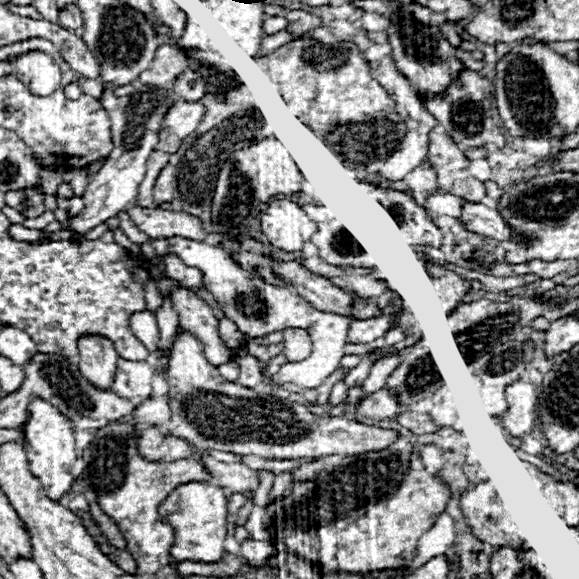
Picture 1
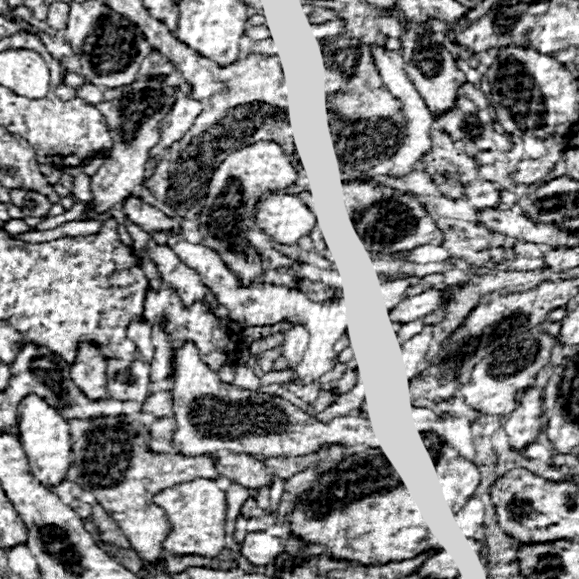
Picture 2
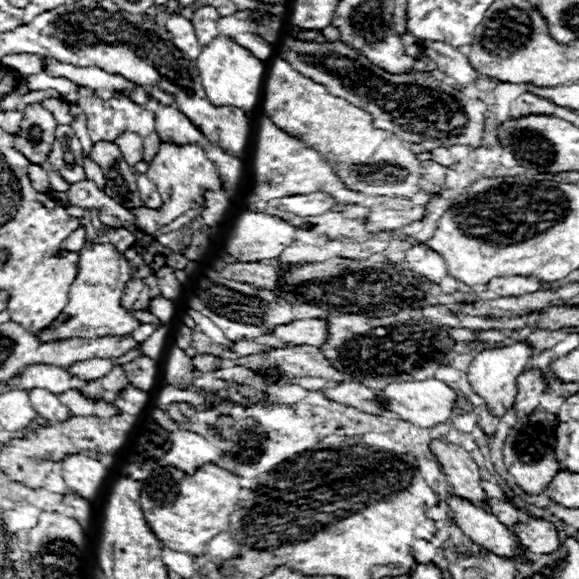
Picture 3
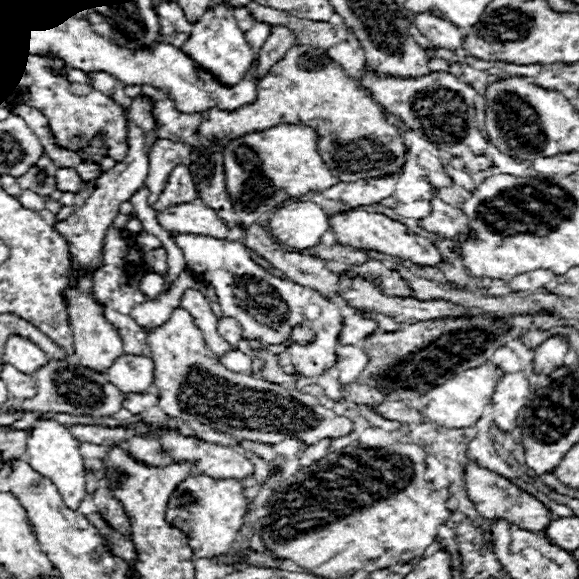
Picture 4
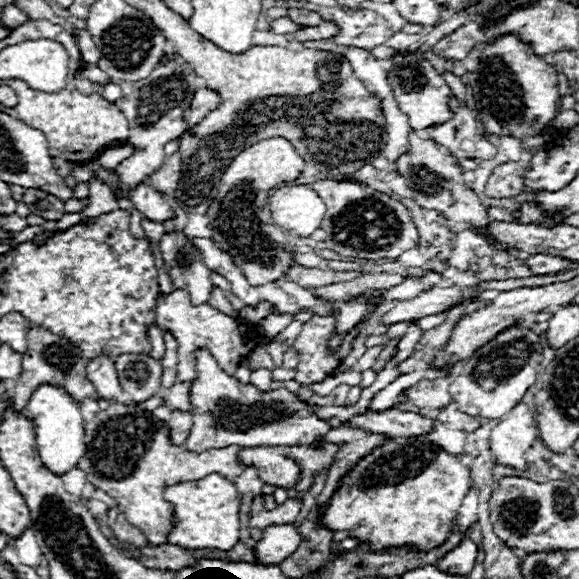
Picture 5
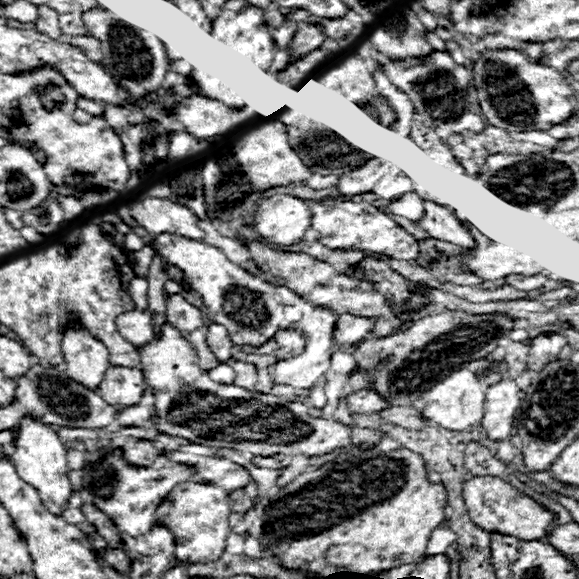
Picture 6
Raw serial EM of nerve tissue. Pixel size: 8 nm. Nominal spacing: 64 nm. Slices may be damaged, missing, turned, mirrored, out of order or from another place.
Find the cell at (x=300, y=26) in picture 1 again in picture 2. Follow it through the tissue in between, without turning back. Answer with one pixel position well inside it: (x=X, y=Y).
(x=316, y=15)

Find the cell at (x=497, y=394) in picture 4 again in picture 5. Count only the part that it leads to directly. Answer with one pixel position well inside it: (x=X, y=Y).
(x=513, y=438)

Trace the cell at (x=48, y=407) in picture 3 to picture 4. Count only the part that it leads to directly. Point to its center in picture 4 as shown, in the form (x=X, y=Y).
(x=21, y=386)

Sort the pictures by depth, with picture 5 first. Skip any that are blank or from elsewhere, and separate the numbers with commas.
5, 2, 1, 6, 4, 3

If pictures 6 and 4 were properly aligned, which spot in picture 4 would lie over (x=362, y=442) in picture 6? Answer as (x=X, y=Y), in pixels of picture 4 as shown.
(x=373, y=434)

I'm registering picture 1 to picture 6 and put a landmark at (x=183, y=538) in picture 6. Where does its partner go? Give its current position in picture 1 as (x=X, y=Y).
(x=183, y=539)

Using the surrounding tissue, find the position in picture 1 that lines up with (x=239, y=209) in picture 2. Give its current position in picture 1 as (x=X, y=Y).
(x=244, y=210)

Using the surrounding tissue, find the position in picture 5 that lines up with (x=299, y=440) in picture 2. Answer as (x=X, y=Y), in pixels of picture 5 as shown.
(x=316, y=433)

